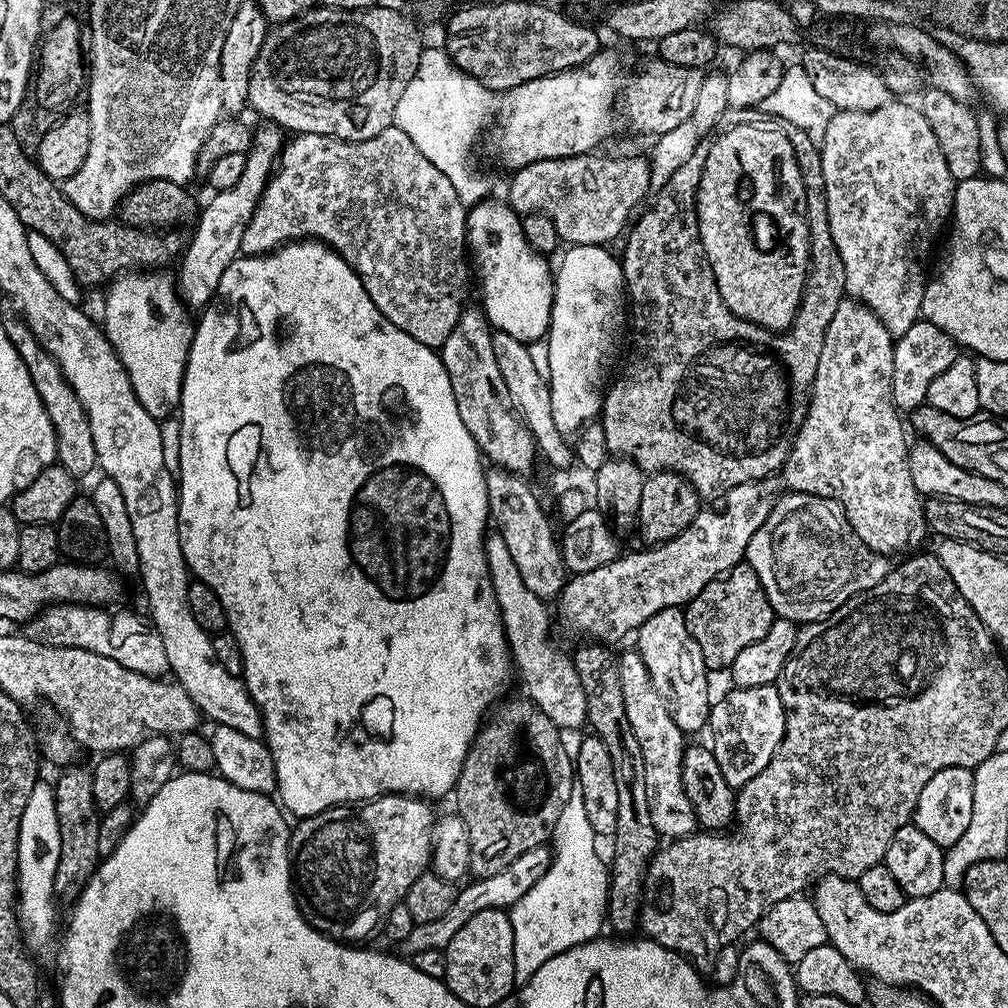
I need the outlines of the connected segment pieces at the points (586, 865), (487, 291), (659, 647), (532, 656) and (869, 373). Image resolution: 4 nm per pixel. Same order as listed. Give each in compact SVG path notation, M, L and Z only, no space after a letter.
M573 794L562 806L554 844L555 840L549 868L508 912L514 930L514 970L520 982L530 979L550 958L597 939L606 928L610 872L596 853L598 834L586 818L580 795Z
M485 198L479 204L467 209L464 221L466 252L474 265L474 276L480 279L480 300L482 311L490 321L493 329L516 336L528 342L533 338L544 338L548 335L548 314L550 311L550 281L554 272L551 267L540 264L541 253L535 252L522 234L518 214L503 200Z
M667 608L654 614L654 618L650 618L638 630L636 638L635 647L642 662L646 662L646 670L650 670L650 678L658 694L662 694L667 700L676 725L685 734L705 731L710 711L710 670L704 664L702 650L698 650L698 642L694 642L690 630L686 630L683 611L680 608Z
M499 534L484 537L484 561L488 567L488 577L496 595L495 609L500 614L504 627L504 637L508 640L508 650L512 654L512 663L518 673L518 680L524 683L527 699L550 718L561 730L576 728L588 719L586 714L586 694L573 664L573 657L567 652L559 652L552 645L552 636L548 631L552 624L548 621L550 608L545 601L538 599L522 582L514 558L506 542Z
M846 298L840 303L838 314L834 314L834 318L830 318L830 326L824 335L822 358L818 358L818 370L814 374L812 395L808 398L808 413L804 416L802 426L793 435L792 449L789 450L782 469L784 484L788 487L785 489L838 501L844 507L846 518L850 522L850 526L856 531L856 536L862 538L862 542L866 546L870 546L870 550L885 554L900 552L903 548L912 548L908 550L919 549L916 547L923 542L924 536L927 537L929 535L928 523L924 517L924 500L920 495L920 491L914 486L914 478L910 478L910 462L908 461L910 439L908 440L907 434L904 433L904 424L900 421L900 416L902 416L901 409L897 408L892 397L895 349L896 345L893 336L888 333L884 323L869 308L865 308L860 301L851 298Z

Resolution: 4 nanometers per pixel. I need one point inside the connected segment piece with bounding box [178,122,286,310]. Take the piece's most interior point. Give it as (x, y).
(216, 241)

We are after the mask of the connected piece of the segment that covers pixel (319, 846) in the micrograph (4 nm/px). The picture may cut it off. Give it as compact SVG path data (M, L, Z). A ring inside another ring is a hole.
M389 794L378 796L375 800L357 803L355 806L337 806L328 808L324 812L319 812L313 816L306 816L295 821L288 837L288 854L290 857L290 867L292 869L292 879L294 881L294 891L296 893L296 905L300 908L301 914L306 918L310 926L314 926L323 936L329 936L332 940L341 942L360 942L363 936L368 936L372 931L381 927L385 914L401 903L408 893L408 887L416 881L419 876L429 867L432 850L432 826L436 823L437 813L432 813L432 808L427 799L419 796L405 796L403 794Z

